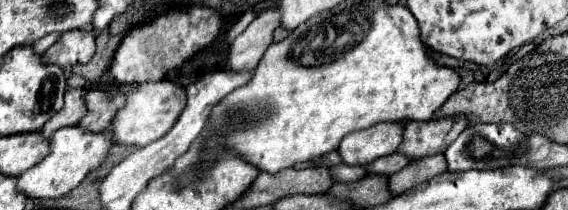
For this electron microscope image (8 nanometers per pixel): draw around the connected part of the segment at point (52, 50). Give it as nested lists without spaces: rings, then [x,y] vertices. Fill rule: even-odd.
[[[84,30],[64,32],[56,40],[56,44],[52,44],[42,54],[42,62],[56,64],[60,68],[86,64],[86,62],[90,62],[90,58],[94,56],[94,50],[96,50],[94,38],[96,38],[94,32],[84,32]]]

